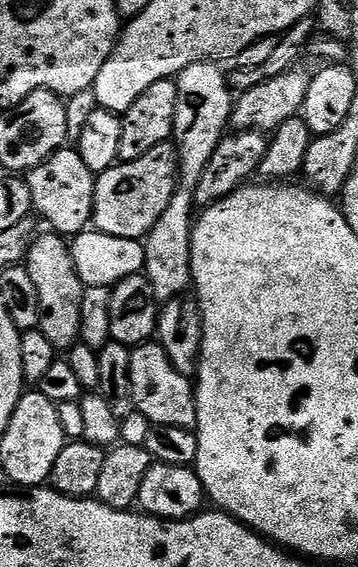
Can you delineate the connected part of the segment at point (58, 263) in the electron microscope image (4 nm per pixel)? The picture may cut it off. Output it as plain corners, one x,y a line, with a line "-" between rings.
50,230
44,233
44,236
43,233
36,235
25,261
29,278
33,278
33,286
37,286
41,305
38,331
53,342
56,350
70,350
81,334
81,298
85,285
73,266
70,243

